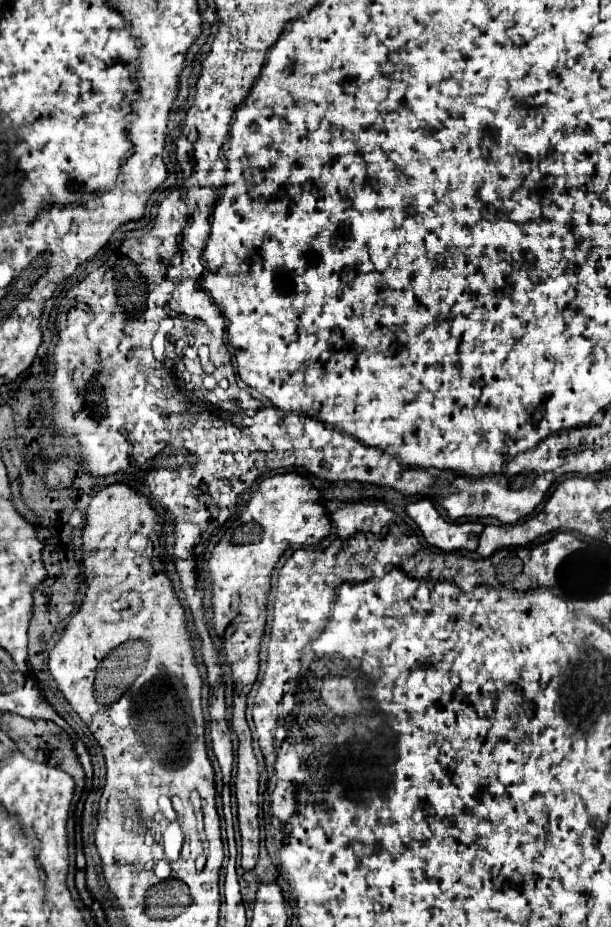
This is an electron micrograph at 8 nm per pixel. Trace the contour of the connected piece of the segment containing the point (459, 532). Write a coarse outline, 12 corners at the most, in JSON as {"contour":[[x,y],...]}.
{"contour":[[429,499],[407,505],[425,541],[475,551],[483,525],[449,523]]}

